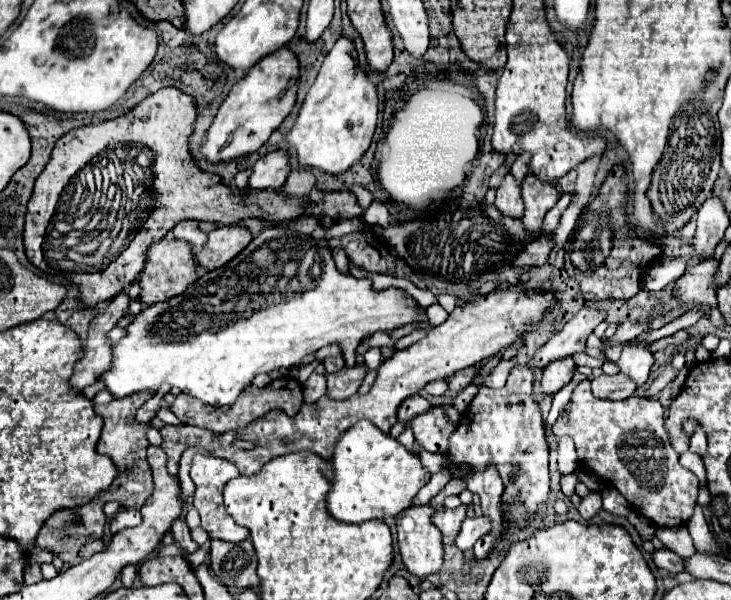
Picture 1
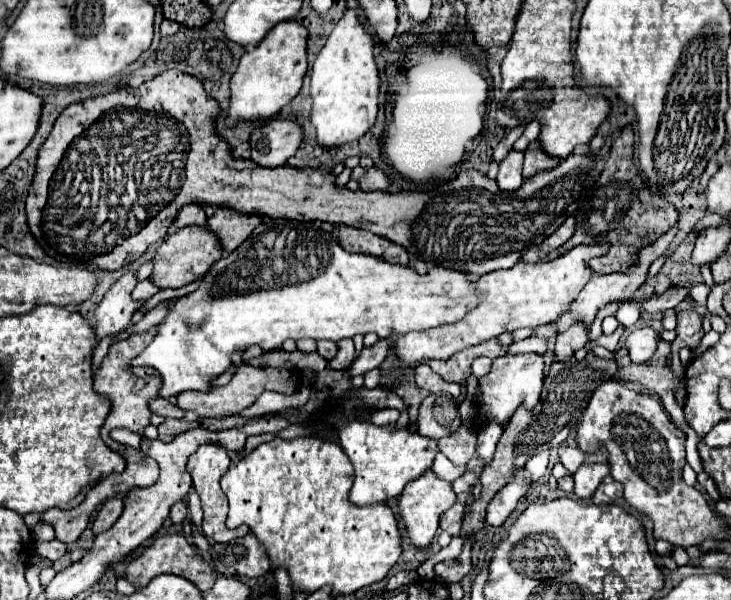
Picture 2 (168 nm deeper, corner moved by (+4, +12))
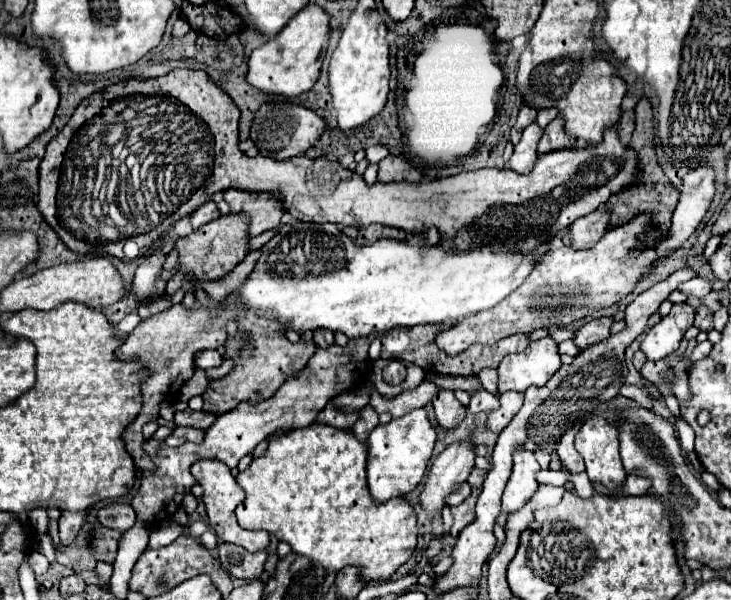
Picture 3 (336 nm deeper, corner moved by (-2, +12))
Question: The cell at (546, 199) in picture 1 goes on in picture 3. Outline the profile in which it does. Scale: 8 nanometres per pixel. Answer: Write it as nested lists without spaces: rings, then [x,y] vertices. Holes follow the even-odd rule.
[[[554,118],[546,130],[544,130],[544,136],[540,138],[540,144],[538,144],[538,156],[544,156],[548,152],[554,152],[554,150],[564,150],[564,148],[574,148],[576,140],[566,136],[562,132],[562,120]]]

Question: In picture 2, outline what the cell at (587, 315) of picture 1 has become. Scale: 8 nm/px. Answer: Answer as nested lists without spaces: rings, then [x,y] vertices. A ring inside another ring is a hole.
[[[674,224],[674,226],[672,226],[664,236],[660,236],[660,240],[656,240],[654,244],[650,244],[648,248],[642,248],[642,250],[640,250],[640,256],[638,256],[638,262],[632,266],[632,270],[628,270],[628,272],[616,272],[616,274],[604,274],[604,276],[602,276],[602,274],[594,274],[594,276],[590,278],[590,282],[584,286],[584,290],[580,292],[580,296],[576,298],[576,302],[572,304],[572,308],[570,308],[568,314],[570,314],[572,318],[576,318],[578,322],[590,326],[590,324],[594,322],[596,312],[598,312],[602,306],[612,304],[612,302],[626,302],[626,300],[630,300],[630,298],[634,296],[634,292],[644,284],[644,280],[646,280],[646,276],[648,276],[650,264],[652,264],[656,258],[660,258],[660,256],[664,256],[664,254],[668,252],[668,246],[670,246],[670,242],[674,240],[676,232],[678,232],[678,224]]]

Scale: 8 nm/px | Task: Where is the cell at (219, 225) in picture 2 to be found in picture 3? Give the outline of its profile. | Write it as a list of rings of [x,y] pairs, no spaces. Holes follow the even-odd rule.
[[[226,190],[224,200],[230,204],[230,214],[246,214],[250,218],[250,238],[272,230],[280,224],[284,208],[272,194],[250,194],[242,190]]]

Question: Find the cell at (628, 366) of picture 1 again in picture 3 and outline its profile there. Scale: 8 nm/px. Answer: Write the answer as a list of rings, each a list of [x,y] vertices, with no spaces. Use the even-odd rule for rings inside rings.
[[[678,304],[668,316],[664,316],[656,326],[642,334],[640,350],[646,354],[646,360],[662,360],[672,354],[684,336],[684,332],[694,322],[694,308],[686,304]]]

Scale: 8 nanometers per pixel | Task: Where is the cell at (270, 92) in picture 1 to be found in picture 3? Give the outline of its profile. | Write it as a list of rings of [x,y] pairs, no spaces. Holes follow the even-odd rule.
[[[308,4],[282,28],[280,34],[276,34],[276,38],[268,40],[264,46],[250,54],[246,82],[260,92],[280,94],[286,98],[308,92],[318,80],[322,68],[322,52],[328,46],[328,34],[330,28],[326,12],[316,4]]]

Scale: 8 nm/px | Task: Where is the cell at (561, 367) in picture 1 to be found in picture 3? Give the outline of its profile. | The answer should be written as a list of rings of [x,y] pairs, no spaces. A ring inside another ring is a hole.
[[[594,318],[594,320],[586,322],[574,336],[576,348],[584,350],[584,348],[604,340],[610,334],[610,324],[612,324],[612,318]]]

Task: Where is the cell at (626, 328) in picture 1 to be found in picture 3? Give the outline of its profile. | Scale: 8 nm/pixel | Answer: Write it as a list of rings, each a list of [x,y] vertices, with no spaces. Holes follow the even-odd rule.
[[[696,276],[696,278],[692,278],[692,280],[678,286],[680,292],[684,292],[686,296],[696,296],[696,298],[704,298],[710,292],[710,288],[712,288],[712,282],[704,280],[700,276]]]

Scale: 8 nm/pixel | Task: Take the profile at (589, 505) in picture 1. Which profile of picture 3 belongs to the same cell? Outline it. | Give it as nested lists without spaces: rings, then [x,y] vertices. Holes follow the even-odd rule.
[[[590,418],[576,434],[576,450],[586,462],[590,482],[616,492],[624,484],[624,468],[618,454],[618,432],[604,418]]]

